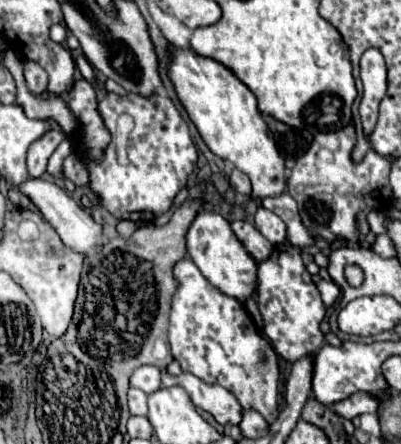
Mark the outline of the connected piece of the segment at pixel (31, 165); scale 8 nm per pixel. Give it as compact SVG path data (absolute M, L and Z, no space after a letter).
M55 125L51 127L43 137L39 137L35 143L29 145L27 151L27 169L31 177L41 177L47 169L47 161L51 153L57 149L57 145L65 139L67 135Z

